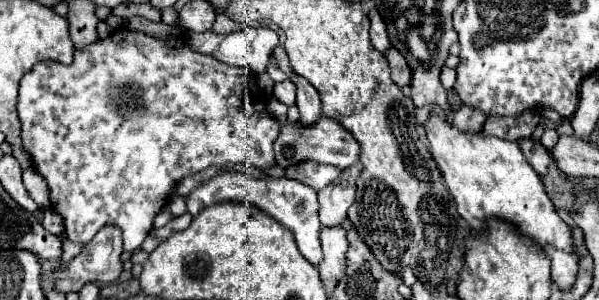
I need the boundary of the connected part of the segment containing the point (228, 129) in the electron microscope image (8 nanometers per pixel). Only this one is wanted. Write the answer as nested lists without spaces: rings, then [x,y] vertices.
[[[121,27],[113,31],[107,39],[97,39],[95,43],[87,45],[85,49],[75,49],[75,57],[71,65],[59,65],[55,61],[43,61],[35,65],[27,77],[23,77],[19,87],[19,101],[17,101],[17,113],[21,119],[21,141],[25,151],[33,157],[33,167],[45,177],[49,191],[51,191],[51,205],[53,209],[63,217],[65,225],[65,237],[75,243],[87,243],[95,237],[95,233],[105,225],[115,225],[123,231],[123,247],[125,251],[135,251],[141,247],[143,239],[149,235],[153,227],[155,215],[165,207],[167,197],[175,183],[187,175],[199,173],[213,165],[251,165],[257,169],[269,169],[275,165],[273,157],[273,141],[279,135],[279,123],[277,119],[267,111],[267,105],[263,101],[263,93],[255,83],[255,77],[245,67],[231,67],[227,63],[217,61],[211,55],[203,55],[193,51],[183,39],[171,37],[171,39],[159,39],[145,33],[129,31],[127,27]]]

